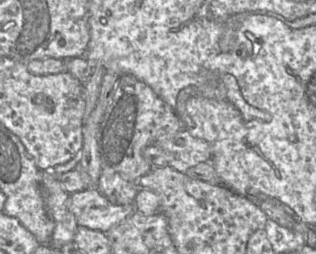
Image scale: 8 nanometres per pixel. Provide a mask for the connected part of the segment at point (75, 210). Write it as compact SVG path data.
M97 187L70 194L68 207L78 226L104 233L135 211L134 204L128 206L111 204Z

